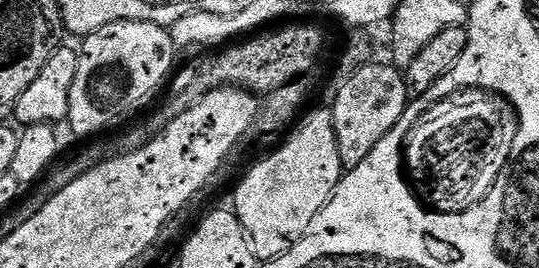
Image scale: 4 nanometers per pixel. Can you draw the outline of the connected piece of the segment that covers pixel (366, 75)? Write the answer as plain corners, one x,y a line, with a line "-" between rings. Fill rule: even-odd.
374,61
369,66
360,68
338,91
332,110
336,145
343,168
360,165
360,161
364,161
364,157
368,157
368,153
372,153
372,149
380,145
380,140
390,132
392,125
396,125
400,117
404,117
408,102
406,76
397,66
387,63

